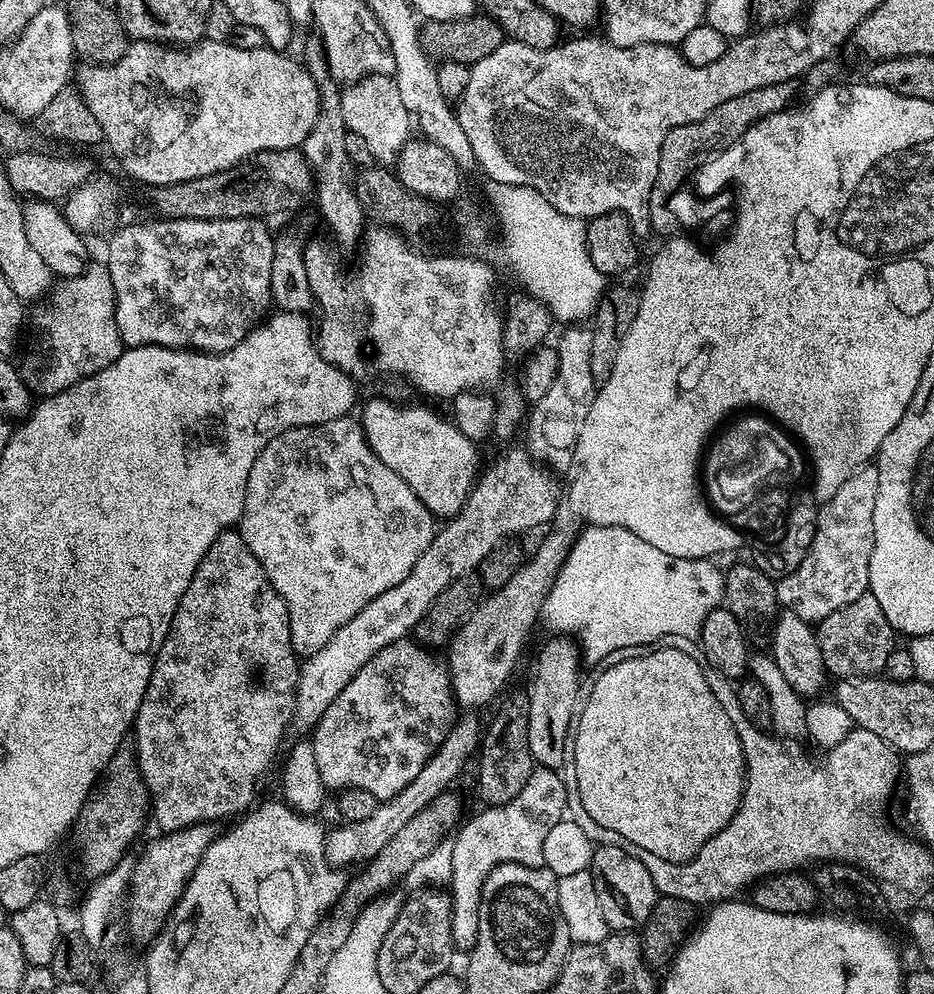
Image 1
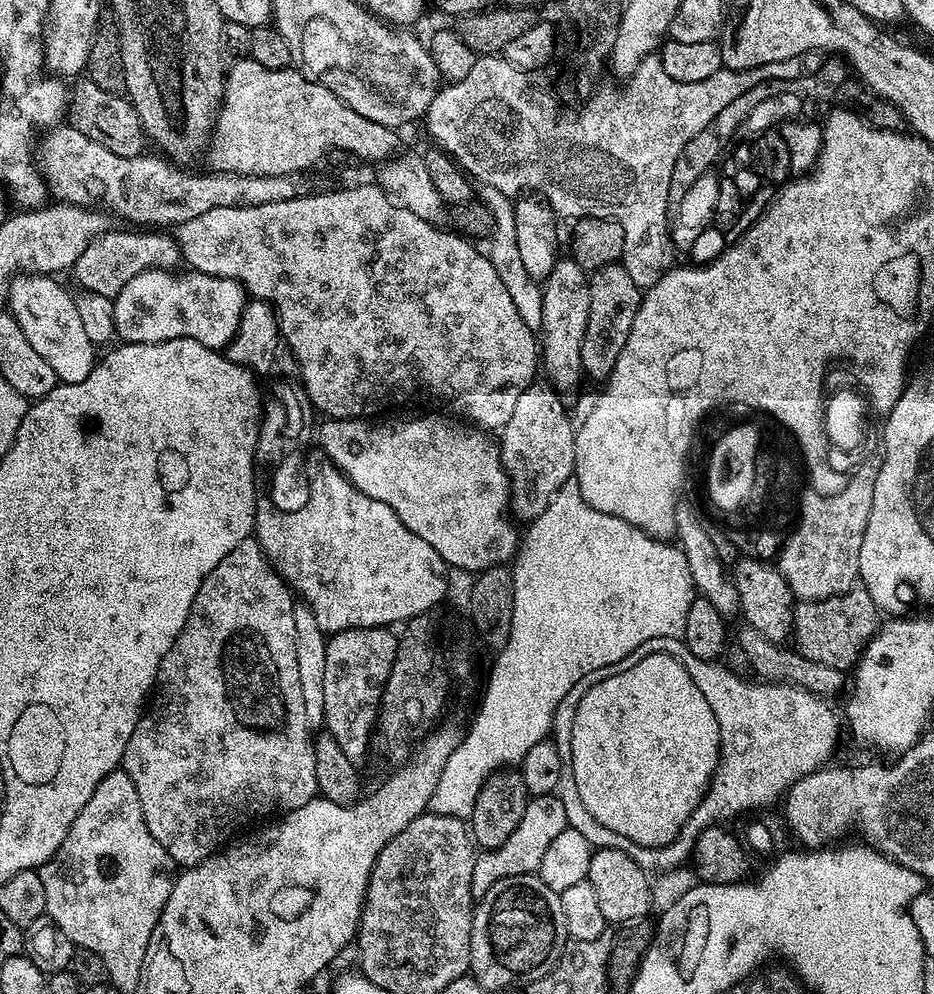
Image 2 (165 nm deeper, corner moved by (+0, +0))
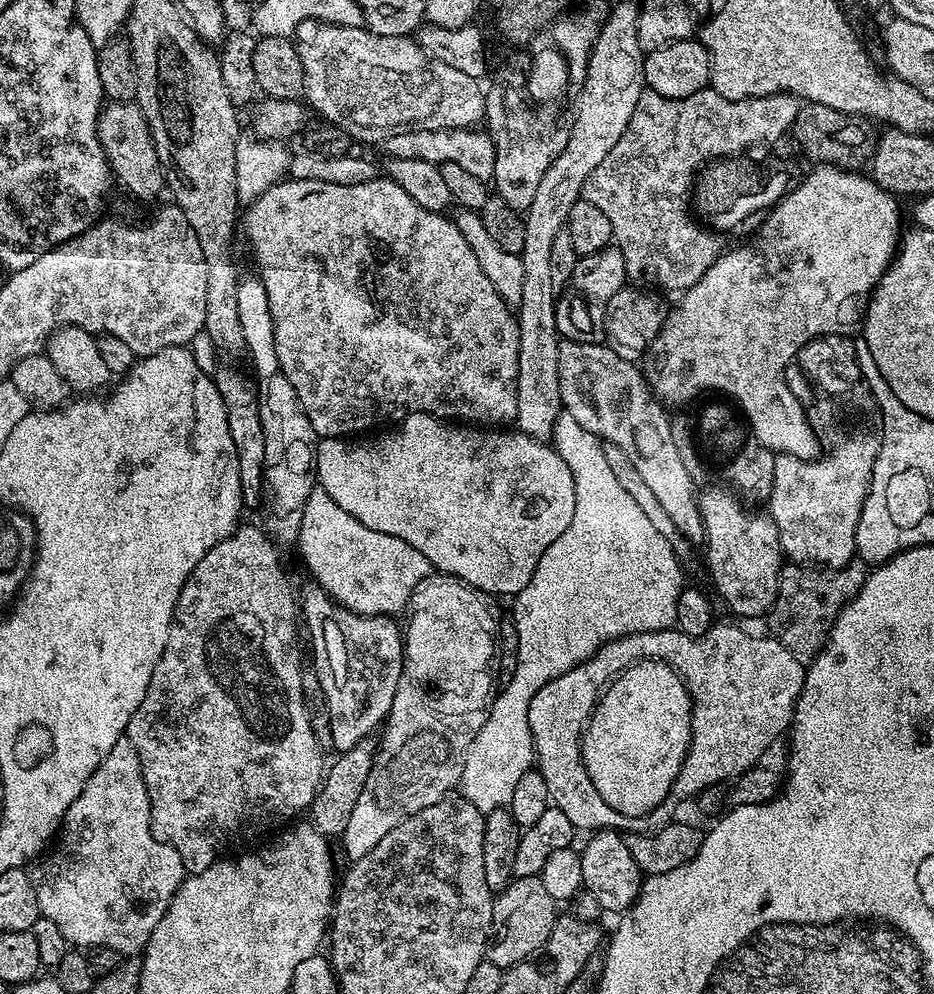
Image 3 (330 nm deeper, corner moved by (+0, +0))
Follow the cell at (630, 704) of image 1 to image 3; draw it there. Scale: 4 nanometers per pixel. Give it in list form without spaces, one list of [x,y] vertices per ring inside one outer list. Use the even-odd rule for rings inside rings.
[[[643,659],[627,665],[601,691],[580,738],[580,757],[594,790],[611,808],[644,818],[672,795],[691,737],[692,699],[680,673],[661,660]]]

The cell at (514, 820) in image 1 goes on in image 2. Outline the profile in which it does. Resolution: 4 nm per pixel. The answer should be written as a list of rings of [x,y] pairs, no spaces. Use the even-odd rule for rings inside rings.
[[[559,795],[533,796],[526,806],[526,814],[522,814],[522,822],[518,822],[518,830],[502,842],[502,846],[481,851],[474,862],[474,878],[472,879],[473,897],[479,898],[494,886],[494,882],[502,882],[502,878],[511,876],[531,876],[539,873],[542,866],[542,854],[546,854],[550,842],[562,834],[568,827],[566,809],[562,807]]]

